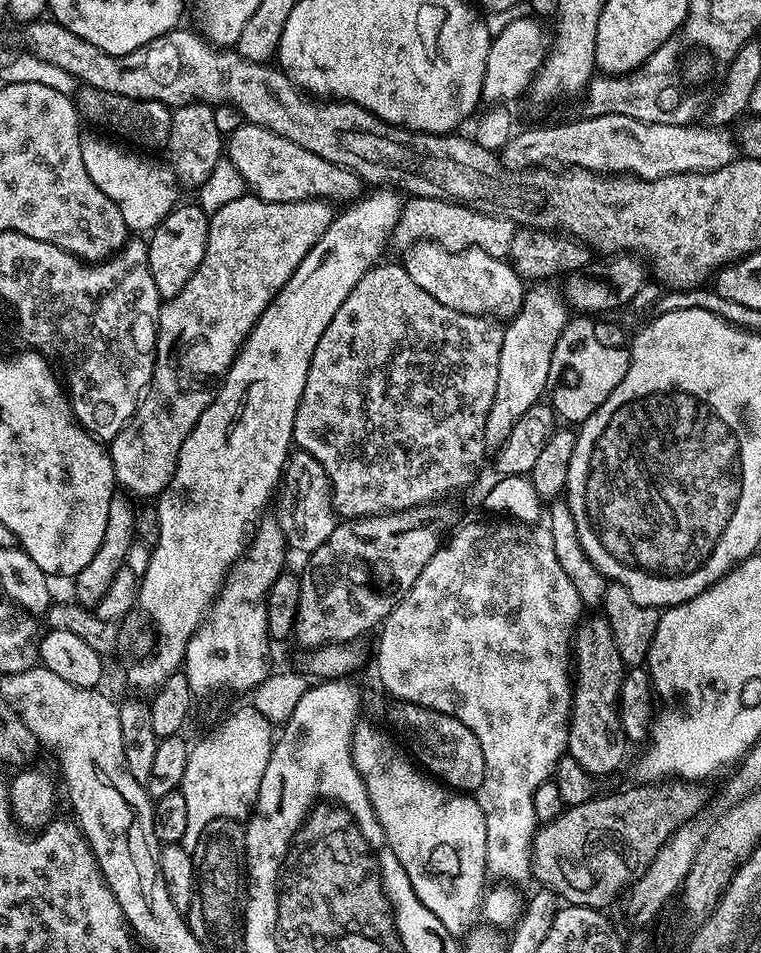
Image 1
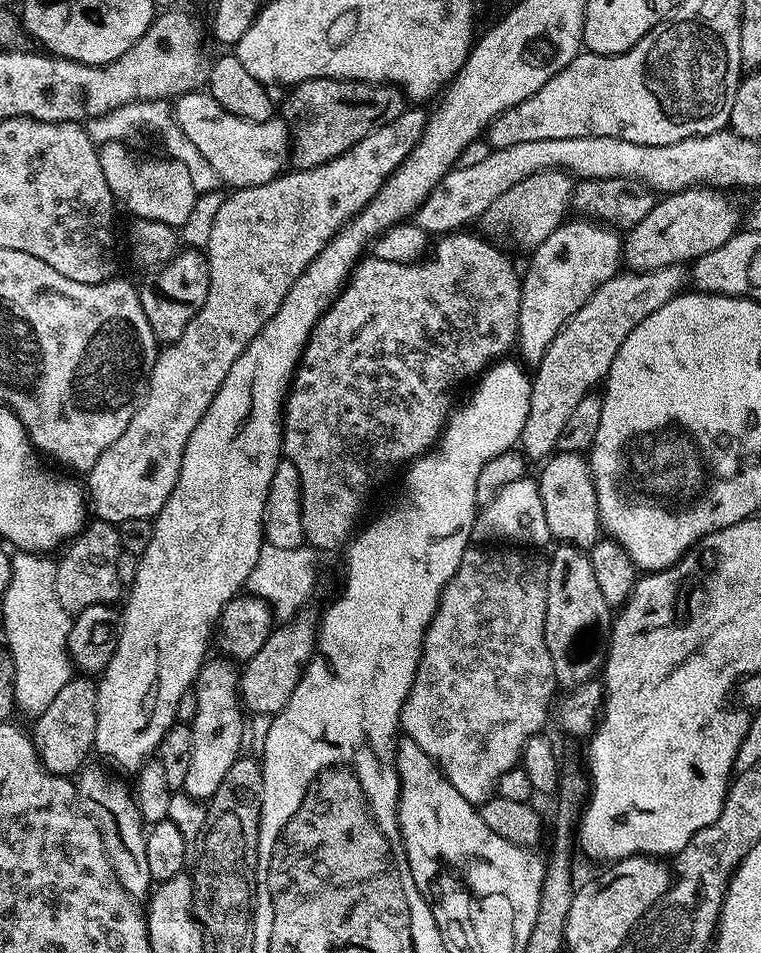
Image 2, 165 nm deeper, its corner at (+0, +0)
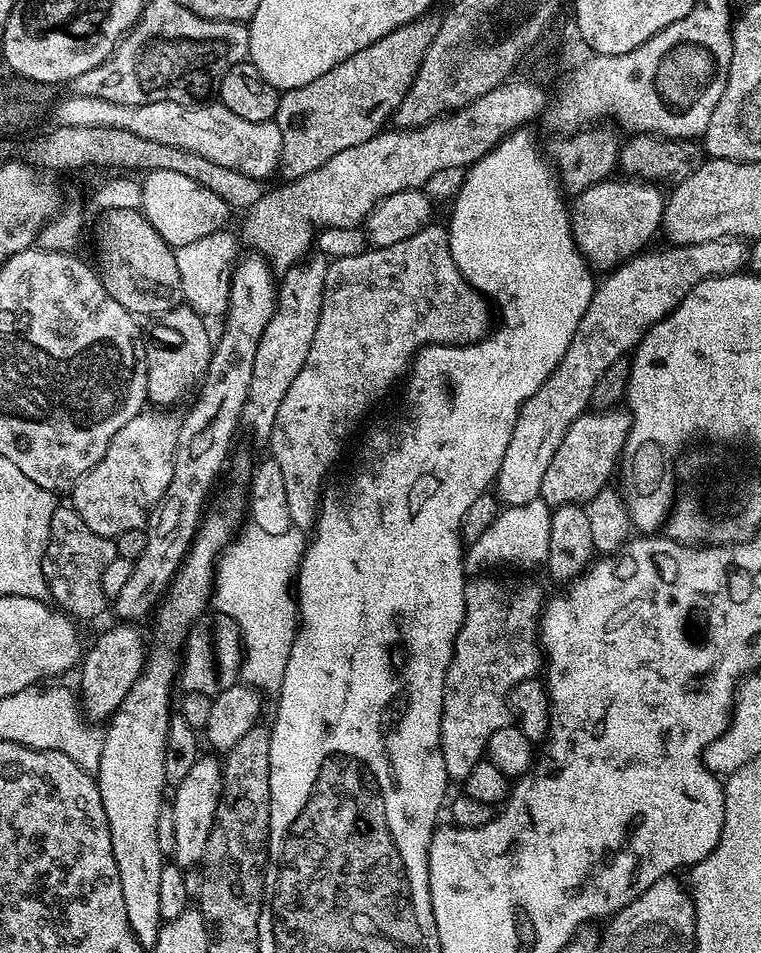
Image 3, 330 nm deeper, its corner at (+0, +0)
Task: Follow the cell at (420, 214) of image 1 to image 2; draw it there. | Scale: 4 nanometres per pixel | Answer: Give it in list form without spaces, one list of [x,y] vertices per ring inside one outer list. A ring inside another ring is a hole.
[[[558,168],[530,174],[530,178],[522,178],[522,182],[510,186],[506,194],[500,195],[492,203],[490,210],[483,214],[482,225],[489,232],[489,237],[509,232],[525,250],[531,250],[546,242],[546,238],[550,238],[550,234],[554,234],[554,230],[558,230],[558,226],[565,223],[569,215],[567,212],[572,208],[573,189],[573,177]]]

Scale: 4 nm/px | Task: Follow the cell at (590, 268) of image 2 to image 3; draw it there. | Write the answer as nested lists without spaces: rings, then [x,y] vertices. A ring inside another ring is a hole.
[[[609,178],[590,186],[590,190],[575,197],[570,208],[572,217],[572,237],[580,247],[580,253],[593,269],[611,270],[633,256],[643,253],[649,247],[655,232],[661,231],[664,223],[665,193],[660,193],[661,185],[656,182],[645,182],[635,178]]]

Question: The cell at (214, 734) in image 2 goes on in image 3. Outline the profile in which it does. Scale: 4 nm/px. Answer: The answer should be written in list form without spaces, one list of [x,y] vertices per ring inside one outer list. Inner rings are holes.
[[[204,754],[194,762],[190,774],[186,774],[186,778],[182,778],[182,782],[175,785],[173,792],[176,793],[173,796],[171,793],[170,807],[174,814],[174,850],[170,856],[181,870],[189,870],[188,868],[192,867],[195,869],[204,859],[206,842],[210,838],[210,830],[216,821],[216,811],[223,785],[224,773],[221,761],[215,755]]]

